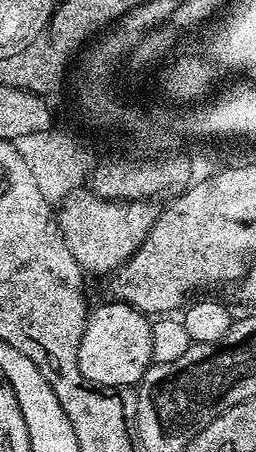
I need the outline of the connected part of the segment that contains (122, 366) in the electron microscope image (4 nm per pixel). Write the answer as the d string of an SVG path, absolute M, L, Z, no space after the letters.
M109 301L89 311L84 336L78 342L80 372L94 386L134 388L152 364L151 319L127 302Z

